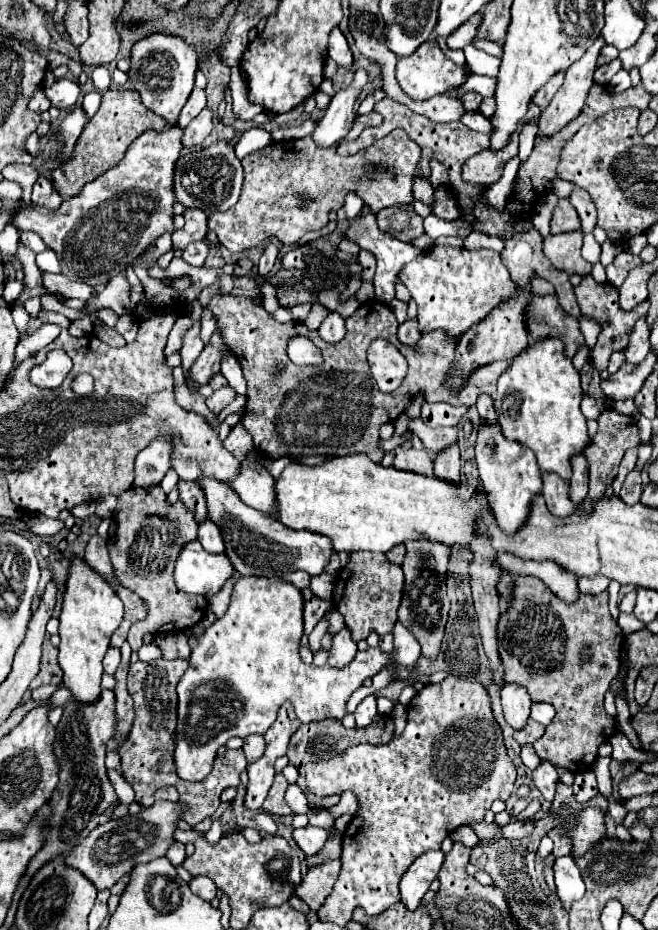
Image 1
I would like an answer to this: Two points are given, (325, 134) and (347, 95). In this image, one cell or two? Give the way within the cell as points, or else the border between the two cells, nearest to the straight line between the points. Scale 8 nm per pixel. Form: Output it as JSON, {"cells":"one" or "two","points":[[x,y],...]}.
{"cells":"one","points":[[335,124]]}

